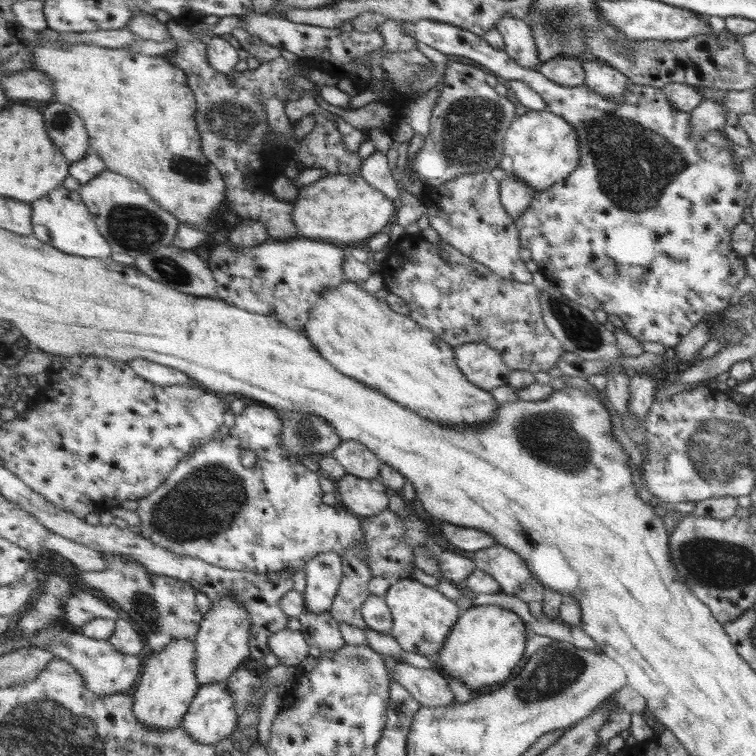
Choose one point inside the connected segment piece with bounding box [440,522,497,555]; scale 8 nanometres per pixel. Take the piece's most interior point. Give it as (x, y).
(469, 540)

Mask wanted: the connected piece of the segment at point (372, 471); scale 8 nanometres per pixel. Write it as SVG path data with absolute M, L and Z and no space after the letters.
M343 440L332 454L348 474L363 479L378 479L384 462L362 442Z

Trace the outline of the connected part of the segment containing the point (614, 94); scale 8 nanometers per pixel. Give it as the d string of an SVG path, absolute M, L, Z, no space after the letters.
M591 60L582 64L586 71L586 85L599 94L606 95L606 98L624 100L624 94L630 82L628 76L617 71L609 64L599 64Z

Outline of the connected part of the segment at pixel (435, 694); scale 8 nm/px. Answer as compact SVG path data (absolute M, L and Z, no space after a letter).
M388 655L384 657L390 676L405 685L422 706L447 707L455 703L455 694L449 688L449 678L440 672L417 668Z

